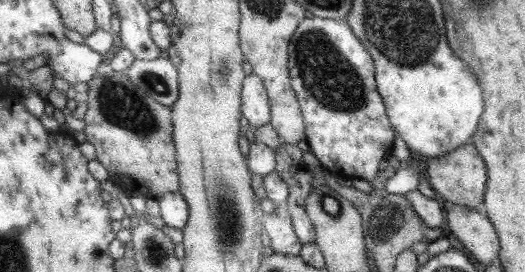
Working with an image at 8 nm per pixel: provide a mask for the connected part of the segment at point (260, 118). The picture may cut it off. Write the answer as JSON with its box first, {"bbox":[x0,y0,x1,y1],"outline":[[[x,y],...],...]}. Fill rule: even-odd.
{"bbox":[243,71,270,128],"outline":[[[250,71],[243,85],[244,117],[251,126],[259,128],[270,124],[268,93],[261,77]]]}

